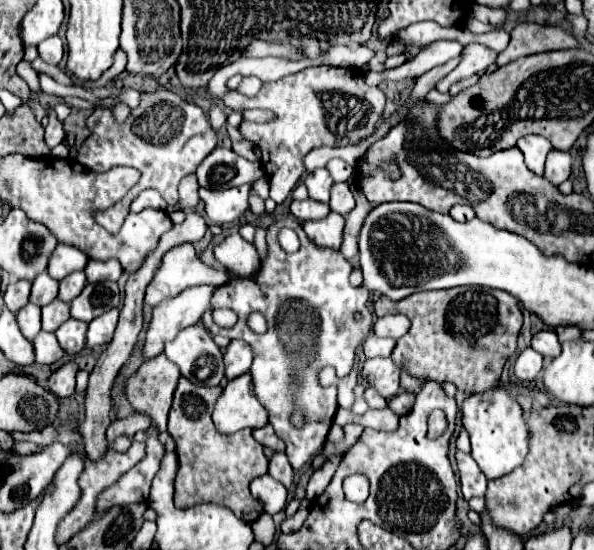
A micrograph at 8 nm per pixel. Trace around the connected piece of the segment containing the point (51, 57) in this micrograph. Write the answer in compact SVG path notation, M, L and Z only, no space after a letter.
M52 36L37 46L38 56L48 64L58 65L64 55L64 45L58 36Z

